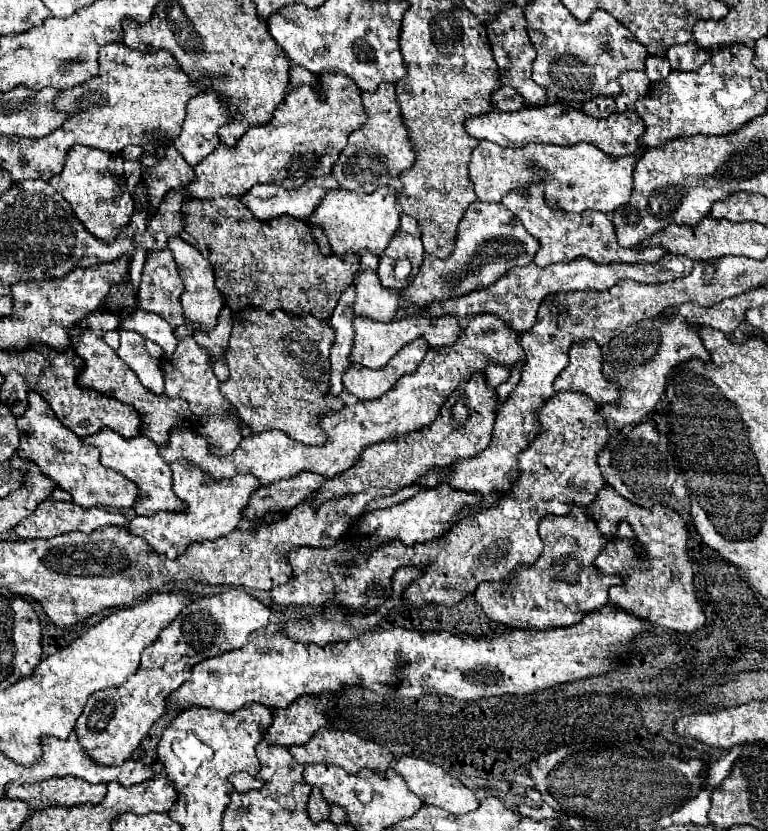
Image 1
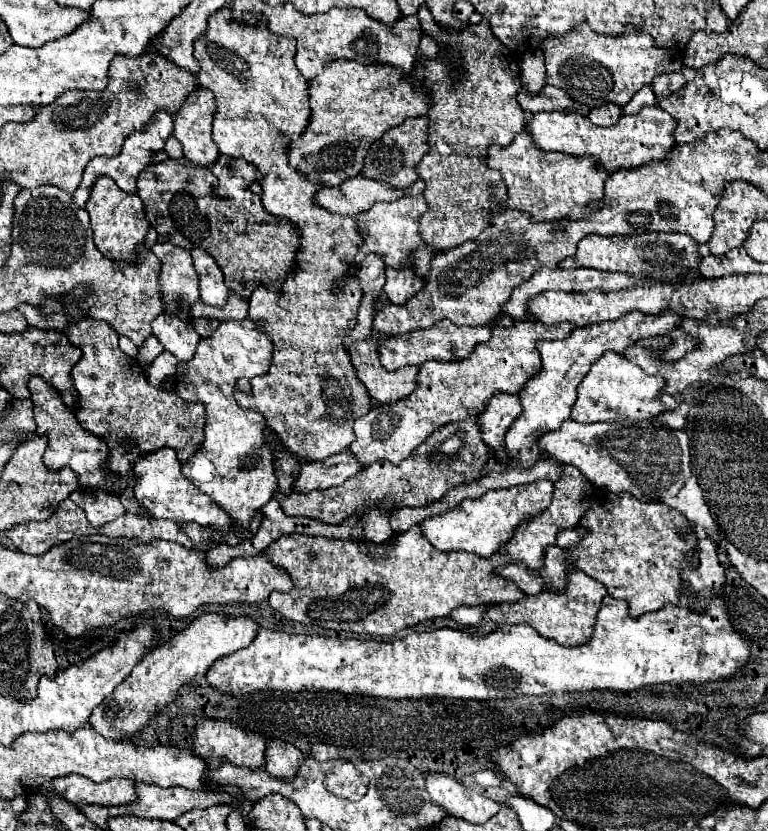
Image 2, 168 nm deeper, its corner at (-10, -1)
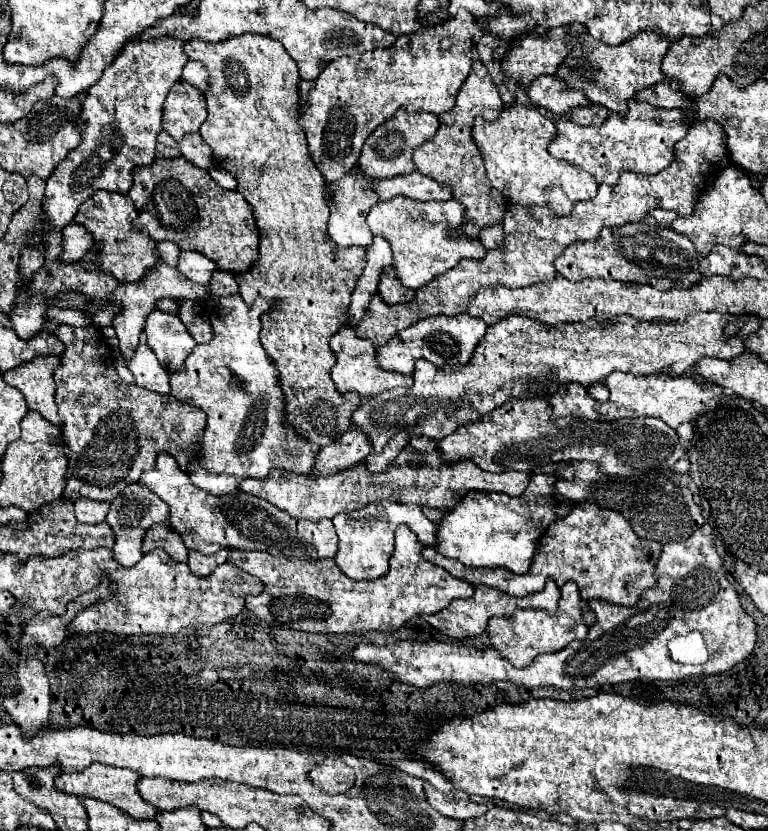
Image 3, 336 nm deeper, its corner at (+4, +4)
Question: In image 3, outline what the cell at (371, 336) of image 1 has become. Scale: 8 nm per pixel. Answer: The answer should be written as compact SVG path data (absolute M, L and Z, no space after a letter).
M458 314L454 318L450 316L432 316L416 322L412 328L406 328L398 336L394 336L384 348L378 350L378 360L384 370L400 372L400 374L412 374L414 362L418 358L424 358L436 366L458 366L466 364L472 358L472 352L476 344L486 334L488 324L480 318L472 318L468 314Z

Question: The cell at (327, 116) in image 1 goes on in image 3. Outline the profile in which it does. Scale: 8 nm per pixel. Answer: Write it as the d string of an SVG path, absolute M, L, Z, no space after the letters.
M460 10L448 22L424 28L424 32L416 32L412 36L398 36L390 48L334 60L316 80L302 80L298 86L302 100L300 124L306 132L314 164L326 182L340 180L358 164L364 140L376 130L376 126L392 118L398 108L408 108L410 112L424 110L432 114L452 110L456 94L470 74L472 48L478 50L480 62L484 62L492 74L506 108L514 104L534 106L528 98L528 88L520 86L516 80L508 80L500 68L500 62L512 46L512 40L486 32L476 24L476 18L470 12Z

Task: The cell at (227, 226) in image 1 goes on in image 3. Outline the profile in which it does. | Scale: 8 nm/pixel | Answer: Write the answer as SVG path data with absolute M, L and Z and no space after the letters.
M170 158L170 160L154 160L150 166L140 166L134 172L134 184L126 194L138 212L138 228L146 232L152 240L162 242L170 240L180 246L180 250L194 250L218 264L220 270L228 272L246 272L258 258L258 228L254 224L252 206L240 196L240 192L224 190L214 180L210 180L208 172L194 166L186 158Z

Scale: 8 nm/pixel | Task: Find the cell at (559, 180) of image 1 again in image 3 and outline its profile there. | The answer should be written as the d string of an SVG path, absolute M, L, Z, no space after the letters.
M510 106L500 112L494 122L476 116L472 138L478 146L486 176L492 186L506 196L510 204L548 206L556 214L570 214L578 200L590 200L598 191L598 184L585 170L558 160L548 152L548 142L554 138L554 122L540 110L528 106Z

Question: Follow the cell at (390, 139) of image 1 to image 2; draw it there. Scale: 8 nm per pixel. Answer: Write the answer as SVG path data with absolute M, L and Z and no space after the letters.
M424 115L424 117L410 117L404 123L400 123L398 127L392 127L390 131L386 131L382 135L382 139L378 139L370 145L368 155L364 159L364 167L362 167L362 177L380 181L380 183L388 183L394 189L410 187L418 179L416 165L420 163L420 159L424 157L424 153L428 149L426 129L428 129L428 117Z

